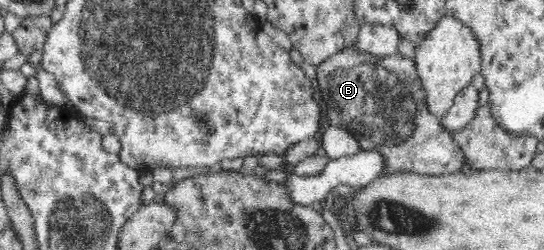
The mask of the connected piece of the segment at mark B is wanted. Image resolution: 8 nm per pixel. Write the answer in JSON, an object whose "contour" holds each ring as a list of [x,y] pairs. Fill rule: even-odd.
{"contour":[[[354,45],[326,58],[316,67],[314,86],[320,90],[322,122],[350,133],[359,150],[373,150],[384,160],[378,177],[416,173],[436,177],[458,170],[467,172],[462,151],[426,104],[426,89],[418,78],[415,58],[396,54],[380,57]]]}

